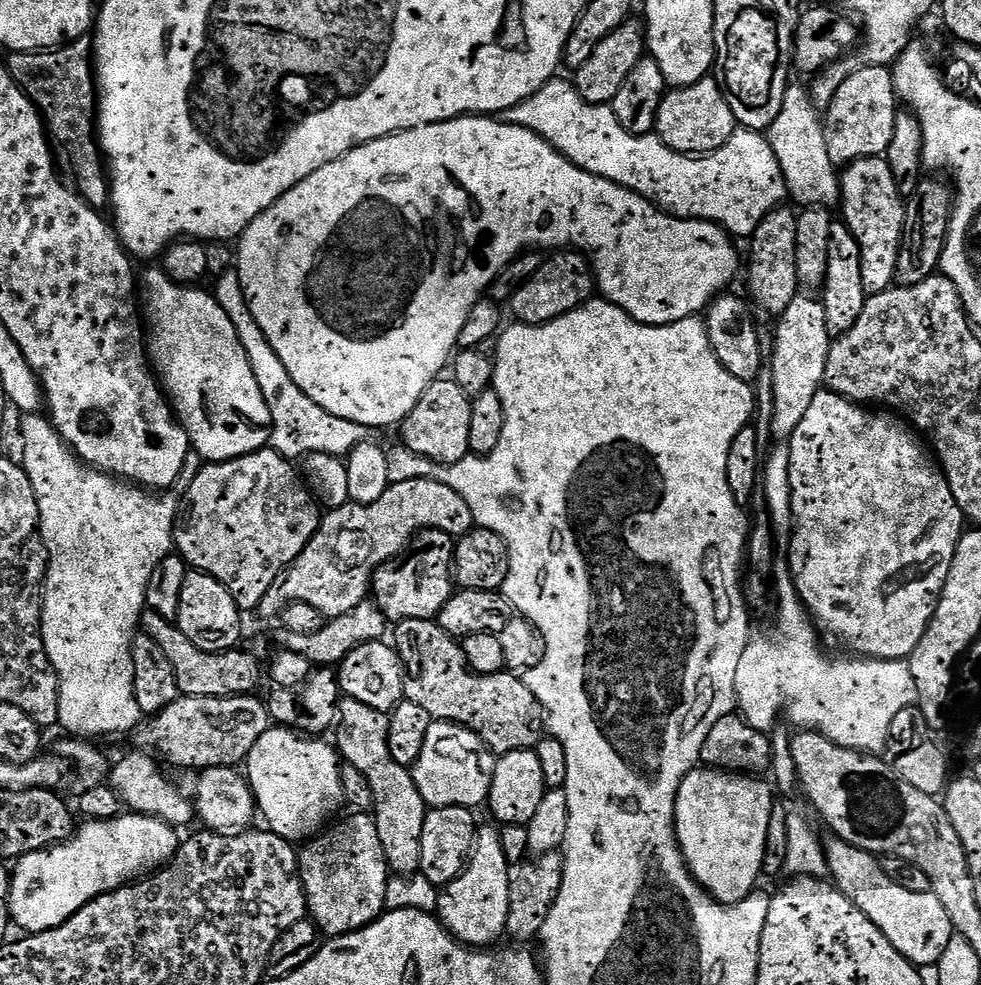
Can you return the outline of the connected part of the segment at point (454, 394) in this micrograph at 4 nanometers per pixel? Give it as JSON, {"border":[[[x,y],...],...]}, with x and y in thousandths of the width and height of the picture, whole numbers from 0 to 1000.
{"border":[[[460,384],[443,386],[426,404],[426,412],[407,431],[407,446],[412,454],[422,457],[430,465],[438,465],[444,471],[466,471],[478,462],[479,453],[479,416],[481,408],[478,402]]]}

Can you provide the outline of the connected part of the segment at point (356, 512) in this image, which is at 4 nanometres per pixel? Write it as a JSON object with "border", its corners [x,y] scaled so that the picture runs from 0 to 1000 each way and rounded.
{"border":[[[419,487],[397,491],[385,510],[350,512],[327,527],[320,546],[304,562],[295,577],[279,587],[273,609],[307,609],[322,617],[331,627],[348,625],[376,608],[379,582],[394,569],[401,569],[419,552],[425,540],[445,536],[468,546],[481,539],[483,529],[475,506],[445,487]]]}

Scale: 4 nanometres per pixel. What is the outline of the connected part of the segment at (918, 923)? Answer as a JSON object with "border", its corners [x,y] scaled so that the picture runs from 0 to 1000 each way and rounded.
{"border":[[[845,852],[841,856],[840,866],[844,872],[847,896],[855,902],[867,918],[875,920],[875,924],[879,924],[879,928],[883,928],[883,932],[887,932],[887,936],[895,940],[895,944],[899,944],[899,948],[905,953],[907,960],[915,964],[915,969],[935,981],[956,979],[968,957],[971,944],[960,916],[956,916],[950,905],[932,908],[932,904],[924,904],[920,899],[915,899],[915,895],[907,895],[890,866],[872,861],[858,852]]]}

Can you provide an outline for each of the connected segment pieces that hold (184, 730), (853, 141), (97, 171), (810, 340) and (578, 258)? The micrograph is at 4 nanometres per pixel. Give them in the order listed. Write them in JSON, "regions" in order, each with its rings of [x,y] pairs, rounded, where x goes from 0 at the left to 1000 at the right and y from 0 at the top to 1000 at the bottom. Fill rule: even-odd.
{"regions":[[[[187,705],[177,712],[169,721],[160,727],[150,728],[147,736],[140,738],[137,748],[144,760],[150,761],[160,769],[168,768],[176,772],[183,780],[241,780],[248,777],[253,771],[255,761],[259,761],[259,753],[271,745],[275,738],[275,719],[272,714],[264,711],[264,706],[256,707],[189,707]]],[[[877,67],[865,72],[844,105],[838,123],[843,155],[852,169],[863,169],[887,158],[901,158],[911,140],[915,98],[904,68]]],[[[93,40],[71,41],[60,49],[40,53],[13,53],[6,61],[14,83],[36,106],[45,120],[45,128],[53,148],[56,161],[62,172],[69,171],[74,179],[82,200],[93,211],[105,212],[112,203],[112,180],[108,170],[108,159],[100,141],[100,85],[96,80],[96,45]]],[[[812,298],[805,311],[790,326],[791,350],[785,353],[785,377],[789,400],[789,424],[787,441],[792,448],[802,449],[813,437],[822,416],[838,397],[842,380],[842,363],[850,344],[842,331],[842,315],[839,304],[828,298]],[[824,299],[824,301],[820,301]]],[[[567,254],[560,260],[521,303],[520,313],[529,328],[556,329],[568,325],[578,317],[584,317],[599,308],[609,295],[608,282],[596,257],[590,254]]]]}

